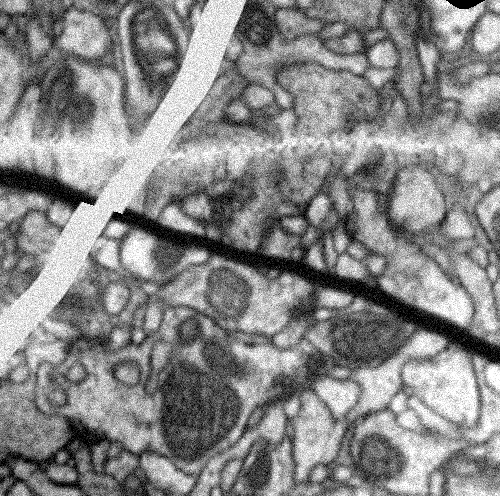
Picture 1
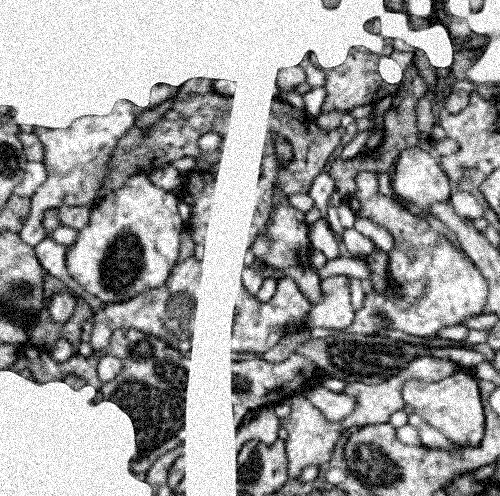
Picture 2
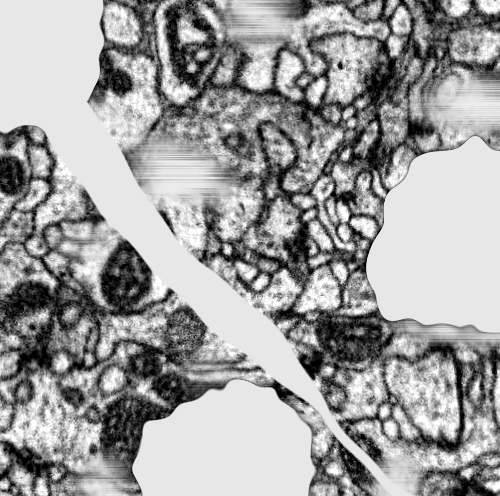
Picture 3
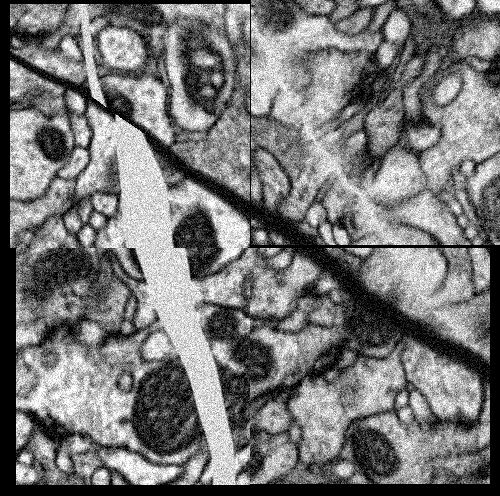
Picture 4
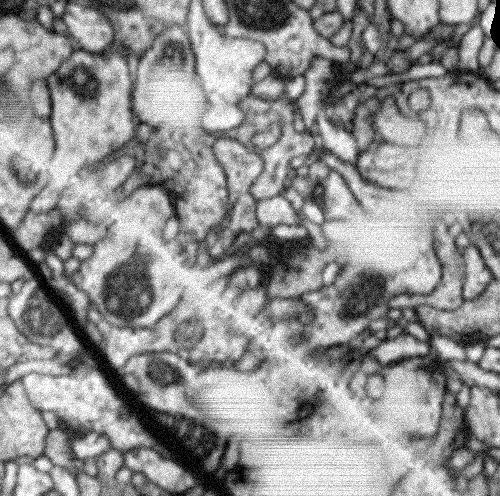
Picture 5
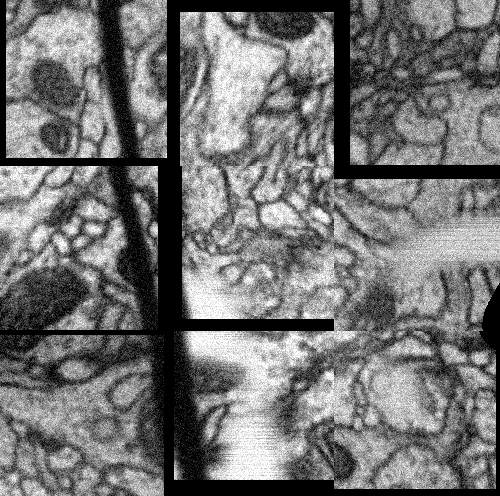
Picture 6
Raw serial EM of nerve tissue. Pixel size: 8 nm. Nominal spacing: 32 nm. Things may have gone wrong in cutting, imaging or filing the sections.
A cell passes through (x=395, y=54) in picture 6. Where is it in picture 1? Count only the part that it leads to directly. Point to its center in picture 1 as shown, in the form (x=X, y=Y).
(x=383, y=55)

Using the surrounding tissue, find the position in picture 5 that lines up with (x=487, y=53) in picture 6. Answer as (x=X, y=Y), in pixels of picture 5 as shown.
(x=468, y=48)

